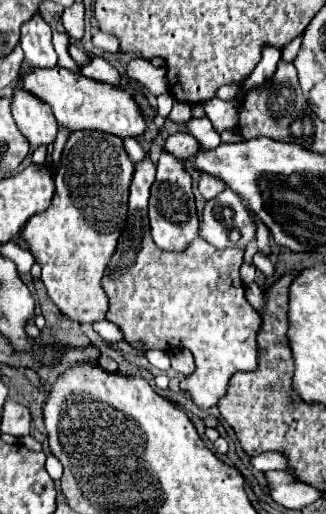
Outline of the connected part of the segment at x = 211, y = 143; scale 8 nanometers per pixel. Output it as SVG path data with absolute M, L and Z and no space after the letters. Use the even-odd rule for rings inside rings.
M190 118L186 122L186 130L202 144L202 148L216 148L220 144L220 134L208 118Z

